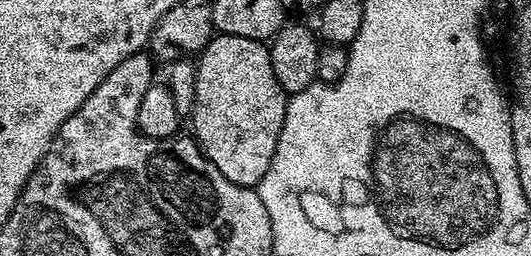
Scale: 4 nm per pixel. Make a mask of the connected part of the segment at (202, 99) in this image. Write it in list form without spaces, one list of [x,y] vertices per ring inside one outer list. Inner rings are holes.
[[[213,34],[195,60],[196,100],[190,116],[191,134],[216,166],[234,185],[255,188],[266,177],[288,104],[286,92],[274,77],[268,47],[259,39]]]

